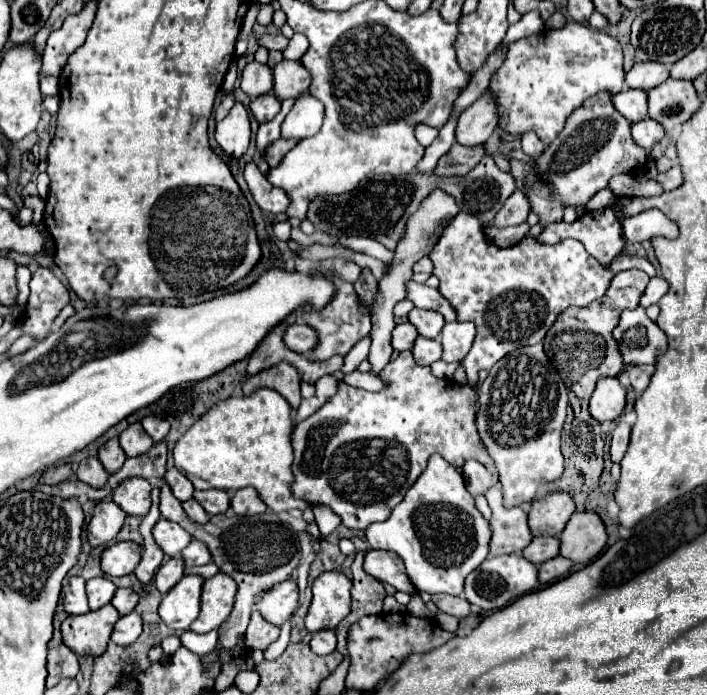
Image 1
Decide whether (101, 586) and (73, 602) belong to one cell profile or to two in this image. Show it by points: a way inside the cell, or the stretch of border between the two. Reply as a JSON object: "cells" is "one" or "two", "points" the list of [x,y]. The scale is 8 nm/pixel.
{"cells":"two","points":[[86,580],[85,588],[87,593],[87,600],[91,610]]}

